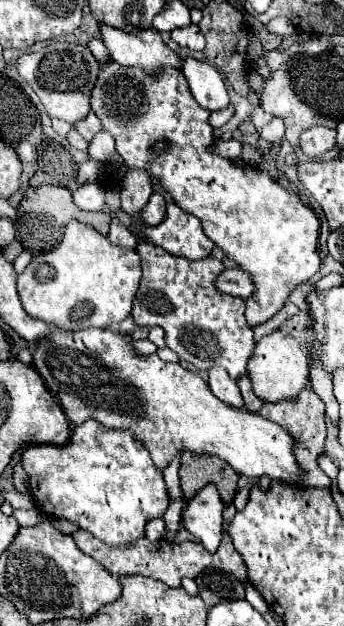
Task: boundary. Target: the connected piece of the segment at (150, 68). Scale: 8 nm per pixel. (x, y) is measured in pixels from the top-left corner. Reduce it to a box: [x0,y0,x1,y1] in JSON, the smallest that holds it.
[100,26,180,76]

